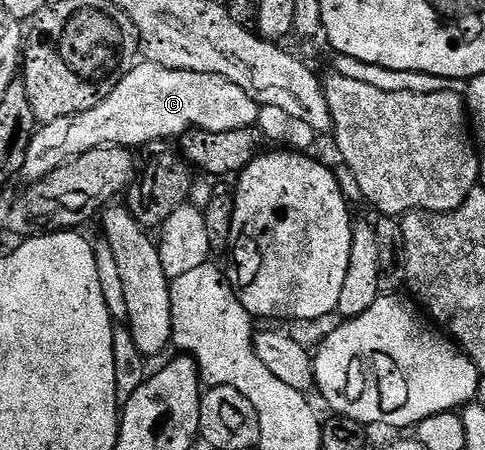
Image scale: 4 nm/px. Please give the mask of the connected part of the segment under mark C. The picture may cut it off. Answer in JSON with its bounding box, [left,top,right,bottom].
[20,62,258,182]

